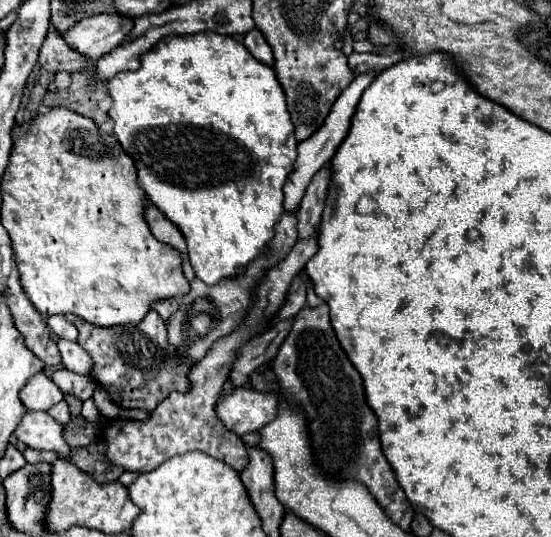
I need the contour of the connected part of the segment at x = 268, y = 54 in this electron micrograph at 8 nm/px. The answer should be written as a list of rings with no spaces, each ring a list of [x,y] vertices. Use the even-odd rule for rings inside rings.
[[[252,30],[244,36],[244,46],[248,48],[248,52],[262,64],[266,66],[274,66],[274,56],[272,56],[272,48],[268,46],[268,42],[264,40],[260,30]]]

